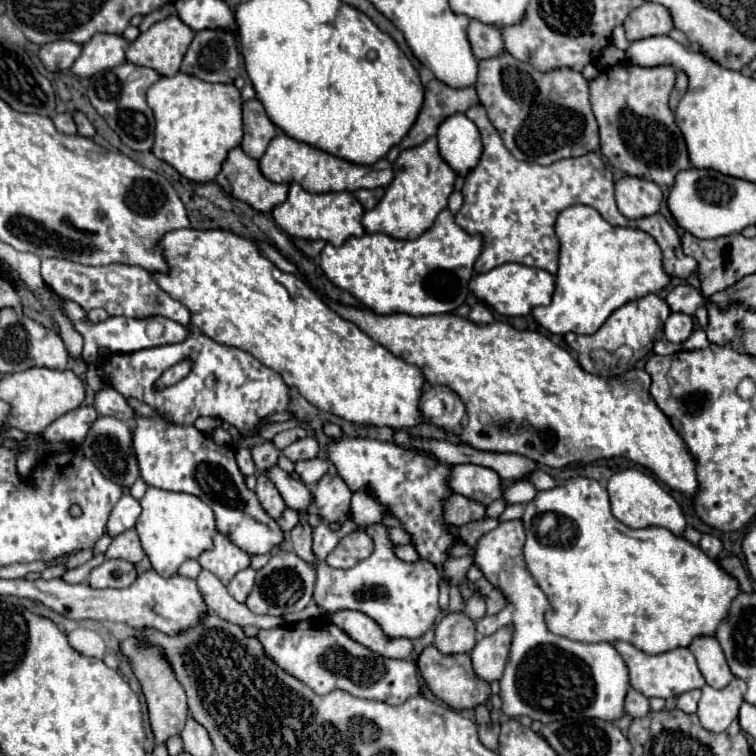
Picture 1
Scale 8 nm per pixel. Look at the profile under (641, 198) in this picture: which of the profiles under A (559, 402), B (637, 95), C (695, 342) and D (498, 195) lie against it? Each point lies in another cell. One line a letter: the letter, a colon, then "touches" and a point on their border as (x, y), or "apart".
A: apart
B: touches (645, 179)
C: apart
D: touches (622, 213)

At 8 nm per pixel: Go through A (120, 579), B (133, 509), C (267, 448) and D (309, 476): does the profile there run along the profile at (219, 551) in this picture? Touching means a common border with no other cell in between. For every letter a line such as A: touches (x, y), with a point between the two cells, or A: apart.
A: apart
B: apart
C: apart
D: apart

